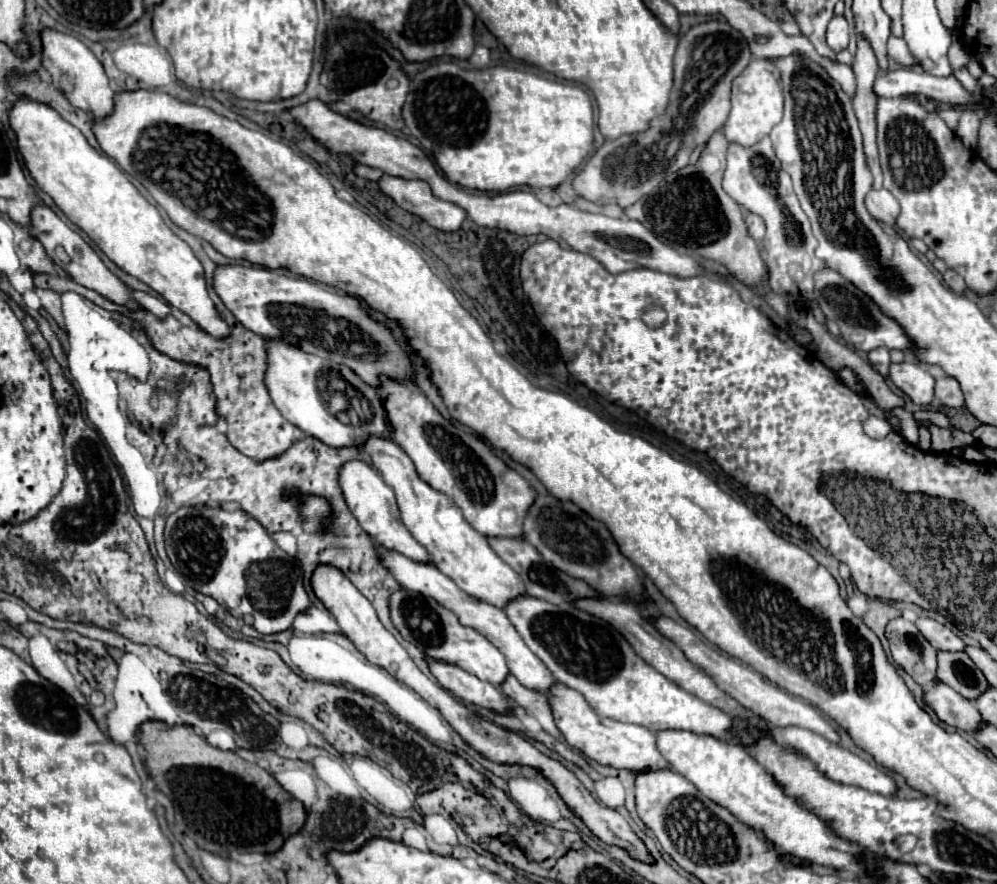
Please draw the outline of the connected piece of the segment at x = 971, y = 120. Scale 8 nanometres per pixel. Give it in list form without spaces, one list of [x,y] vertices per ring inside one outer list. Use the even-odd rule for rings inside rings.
[[[970,109],[962,111],[960,121],[958,121],[956,135],[962,139],[962,143],[968,149],[976,149],[976,145],[978,145],[978,127],[980,127],[978,115],[974,111],[970,111]]]

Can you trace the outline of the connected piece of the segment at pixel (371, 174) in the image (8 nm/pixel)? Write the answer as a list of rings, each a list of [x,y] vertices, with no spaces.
[[[360,163],[354,165],[354,173],[356,173],[358,177],[370,179],[370,181],[378,181],[378,179],[382,177],[382,171],[380,171],[380,169],[374,169],[374,167],[368,167],[368,165],[360,165]]]

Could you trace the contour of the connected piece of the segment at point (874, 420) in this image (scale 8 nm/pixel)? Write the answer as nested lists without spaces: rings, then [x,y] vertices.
[[[870,415],[866,419],[866,423],[864,423],[864,433],[868,437],[872,437],[872,439],[884,439],[890,433],[890,429],[892,427],[890,427],[890,423],[888,423],[886,417],[874,417],[874,415]]]

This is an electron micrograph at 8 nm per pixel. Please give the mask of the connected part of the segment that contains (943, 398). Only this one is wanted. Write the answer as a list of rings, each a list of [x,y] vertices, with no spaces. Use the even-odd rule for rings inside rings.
[[[938,377],[934,385],[934,397],[944,405],[944,407],[964,407],[964,395],[958,387],[956,379]]]

